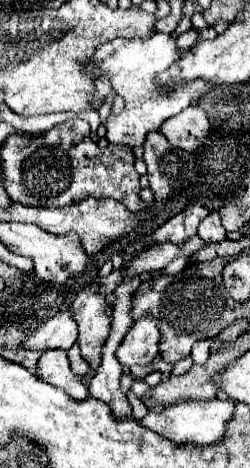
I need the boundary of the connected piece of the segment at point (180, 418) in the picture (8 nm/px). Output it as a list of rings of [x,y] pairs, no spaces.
[[[186,400],[180,404],[172,404],[166,406],[164,412],[160,414],[146,414],[140,424],[146,426],[148,430],[172,440],[176,446],[184,446],[184,444],[214,444],[218,442],[224,432],[226,432],[226,422],[232,418],[234,414],[234,400],[206,400],[206,402],[196,402],[196,400]]]

